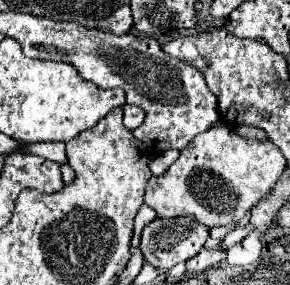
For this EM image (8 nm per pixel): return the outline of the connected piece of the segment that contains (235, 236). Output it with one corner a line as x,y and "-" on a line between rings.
246,224
246,226
236,226
230,234
226,234
226,238
220,242
220,246
224,246
224,248
230,248
230,246
234,246
234,244
238,244
240,240
244,240
250,232
254,232
254,226
250,226
250,224

